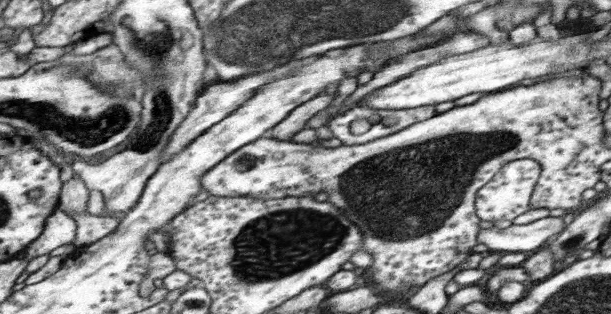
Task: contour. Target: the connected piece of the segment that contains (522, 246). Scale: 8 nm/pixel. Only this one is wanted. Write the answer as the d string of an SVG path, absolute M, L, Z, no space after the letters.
M560 216L542 217L524 225L511 224L506 229L498 229L492 225L479 231L478 243L485 245L492 252L532 253L540 249L550 235L562 229L564 229L564 223Z

